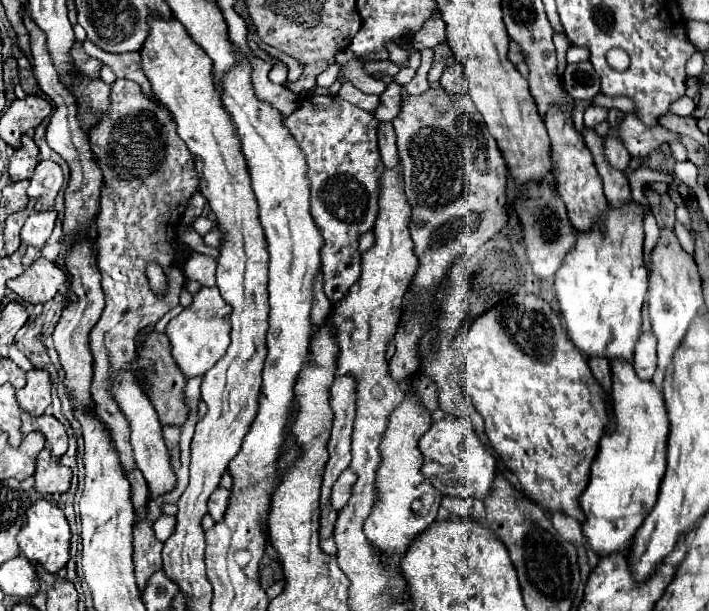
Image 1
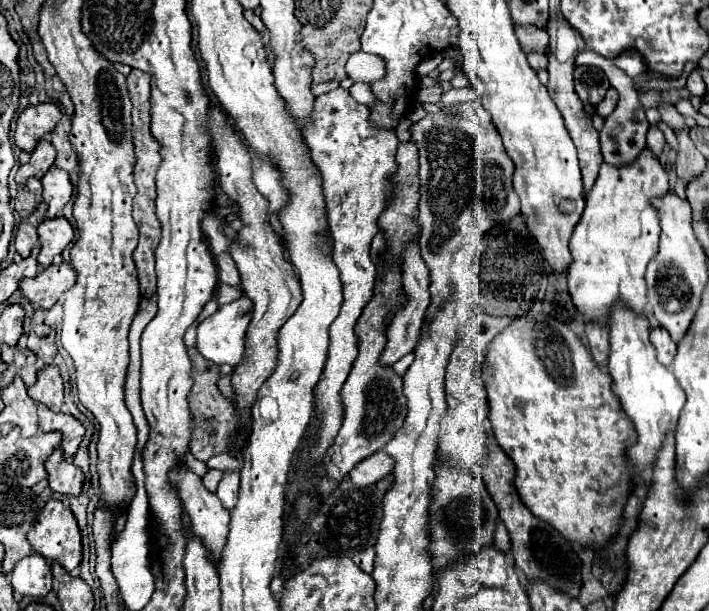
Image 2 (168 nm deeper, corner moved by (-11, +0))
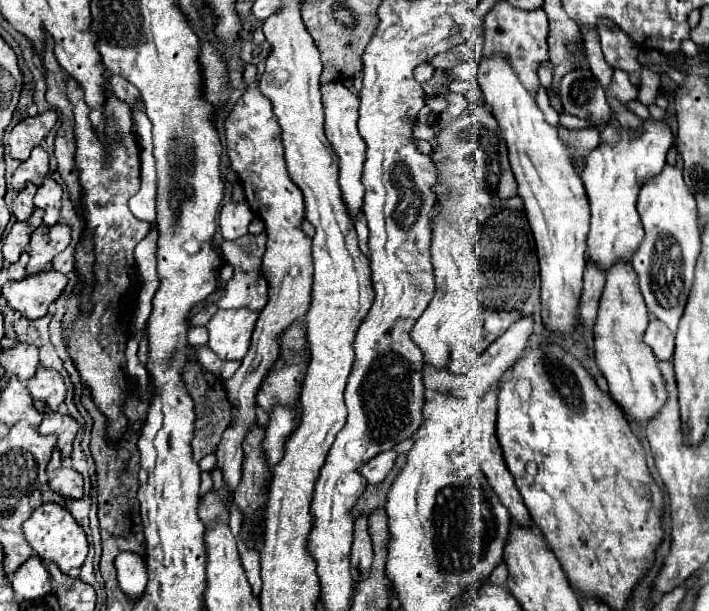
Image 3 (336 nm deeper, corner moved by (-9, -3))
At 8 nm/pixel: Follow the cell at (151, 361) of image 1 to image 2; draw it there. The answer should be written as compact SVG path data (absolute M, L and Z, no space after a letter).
M188 348L188 356L192 362L192 380L194 386L188 394L188 410L192 414L192 436L190 436L190 450L192 454L206 462L208 458L212 458L214 454L224 452L224 438L228 438L228 430L232 430L232 402L228 402L228 398L224 398L218 392L218 366L214 362L208 362L206 358L200 356L200 352L196 348Z

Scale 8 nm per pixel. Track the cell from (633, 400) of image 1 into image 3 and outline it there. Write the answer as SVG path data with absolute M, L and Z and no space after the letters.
M616 261L606 273L606 285L594 323L594 357L596 365L610 385L612 399L632 415L634 423L646 427L646 421L666 403L666 387L658 369L658 359L642 341L648 327L648 311L638 287L638 277L630 261Z

